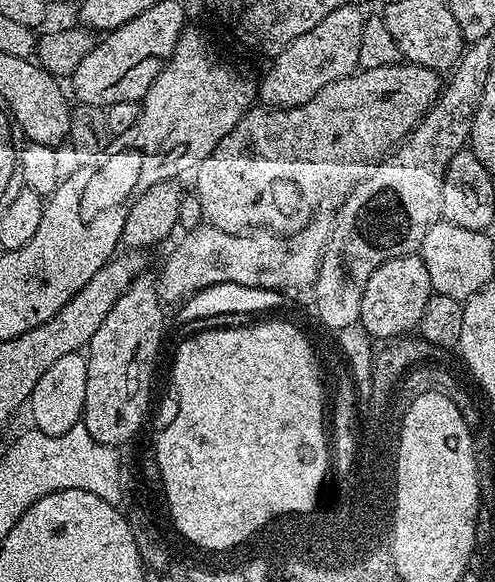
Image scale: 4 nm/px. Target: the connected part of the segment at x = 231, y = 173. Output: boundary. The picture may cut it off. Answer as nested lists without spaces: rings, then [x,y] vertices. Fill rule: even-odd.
[[[398,62],[391,66],[358,70],[351,76],[339,78],[335,82],[331,82],[331,86],[323,86],[323,90],[319,90],[315,94],[315,98],[311,98],[311,102],[303,102],[303,106],[295,106],[294,108],[254,106],[250,108],[244,116],[239,118],[237,125],[218,142],[215,150],[211,150],[211,154],[207,154],[207,158],[203,158],[203,162],[197,165],[195,169],[195,175],[192,177],[192,179],[194,178],[192,191],[197,196],[199,205],[202,207],[204,223],[210,228],[218,228],[229,234],[249,234],[254,230],[268,230],[278,236],[291,236],[293,233],[309,227],[310,224],[314,223],[316,216],[313,215],[328,200],[337,202],[349,195],[353,185],[357,183],[362,175],[361,167],[364,164],[369,166],[380,161],[386,153],[396,149],[401,141],[413,131],[413,127],[423,119],[425,113],[433,107],[433,101],[441,94],[443,80],[440,80],[437,76],[440,75],[434,69],[424,68],[418,64],[408,62]]]

